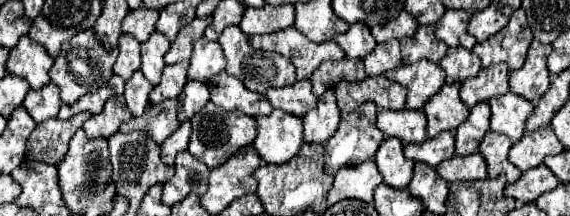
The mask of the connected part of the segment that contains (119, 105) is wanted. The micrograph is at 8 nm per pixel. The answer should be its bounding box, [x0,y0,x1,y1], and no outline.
[84,97,132,139]

